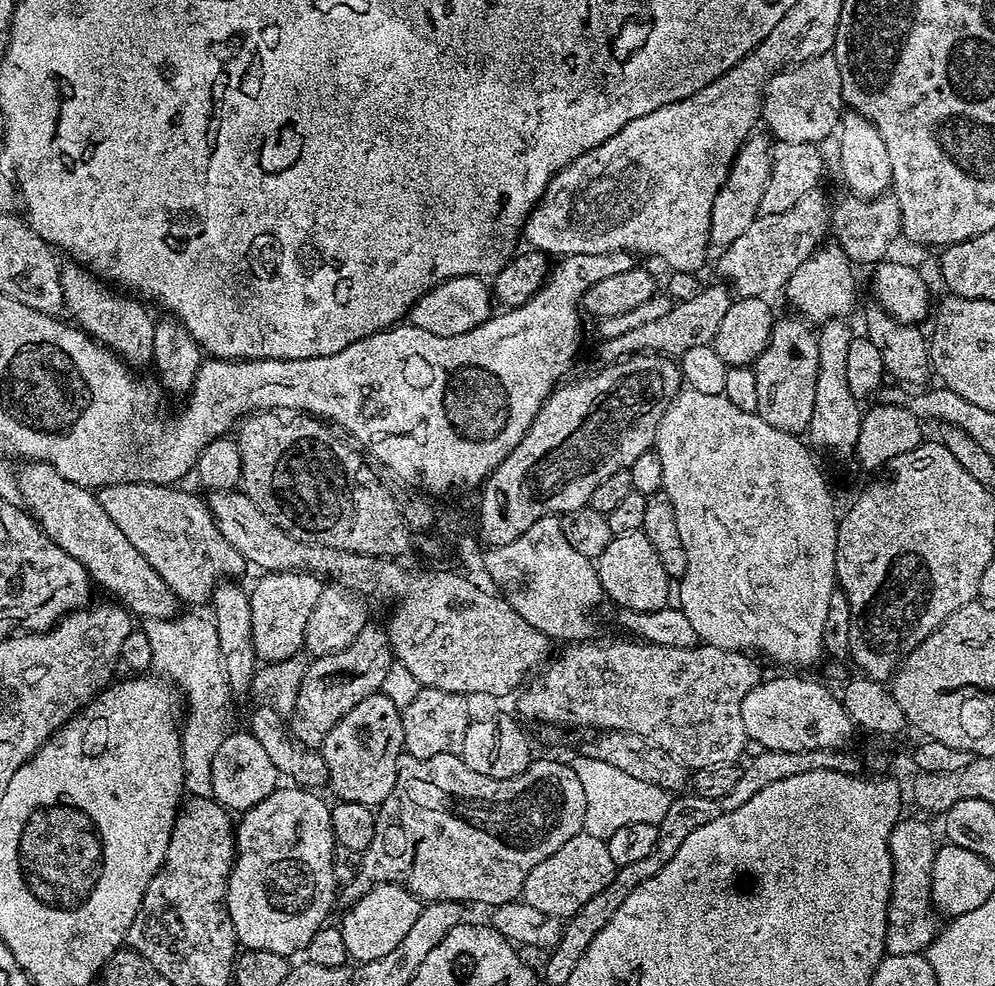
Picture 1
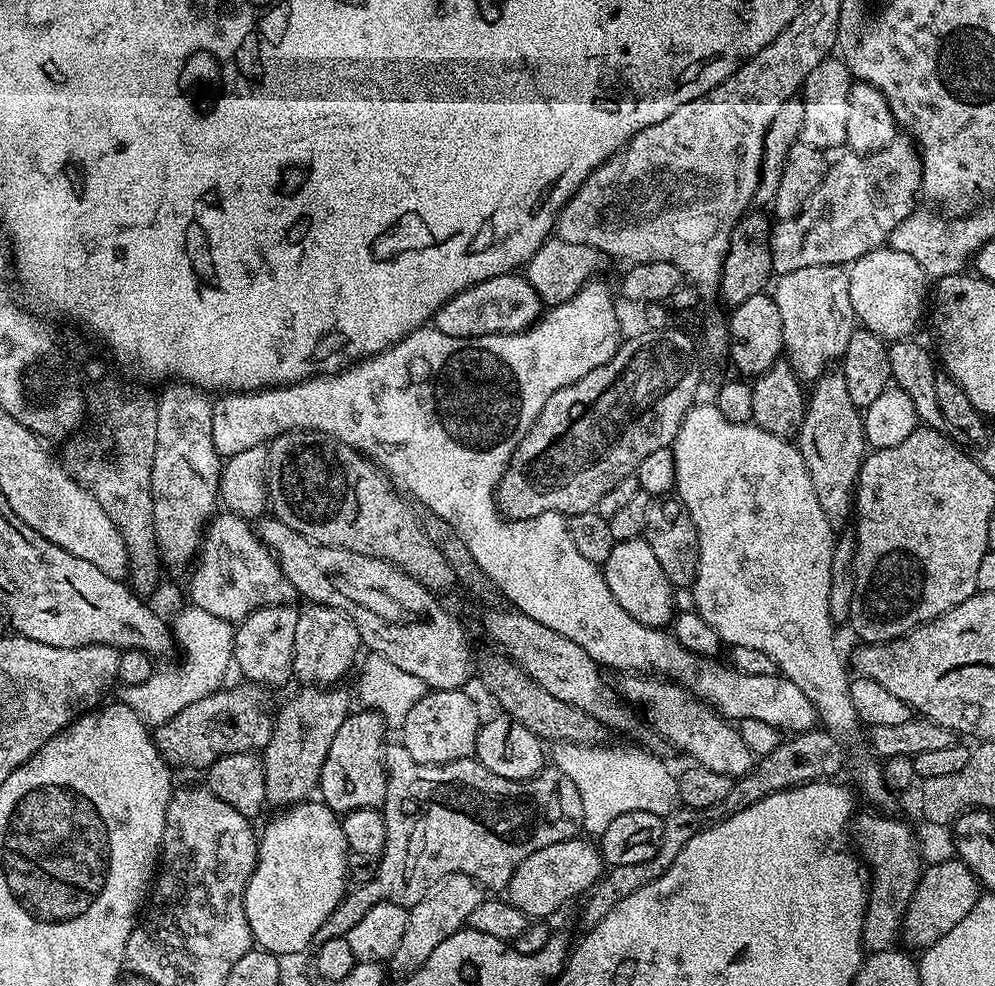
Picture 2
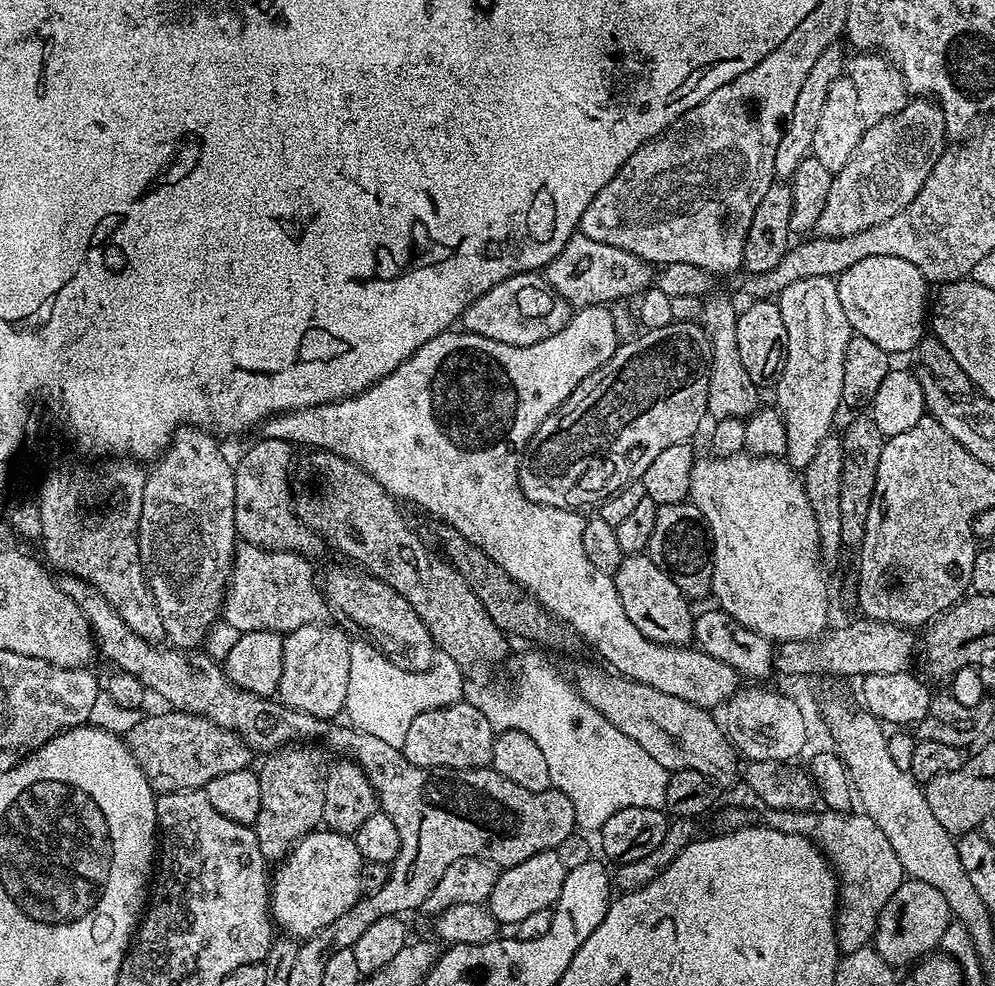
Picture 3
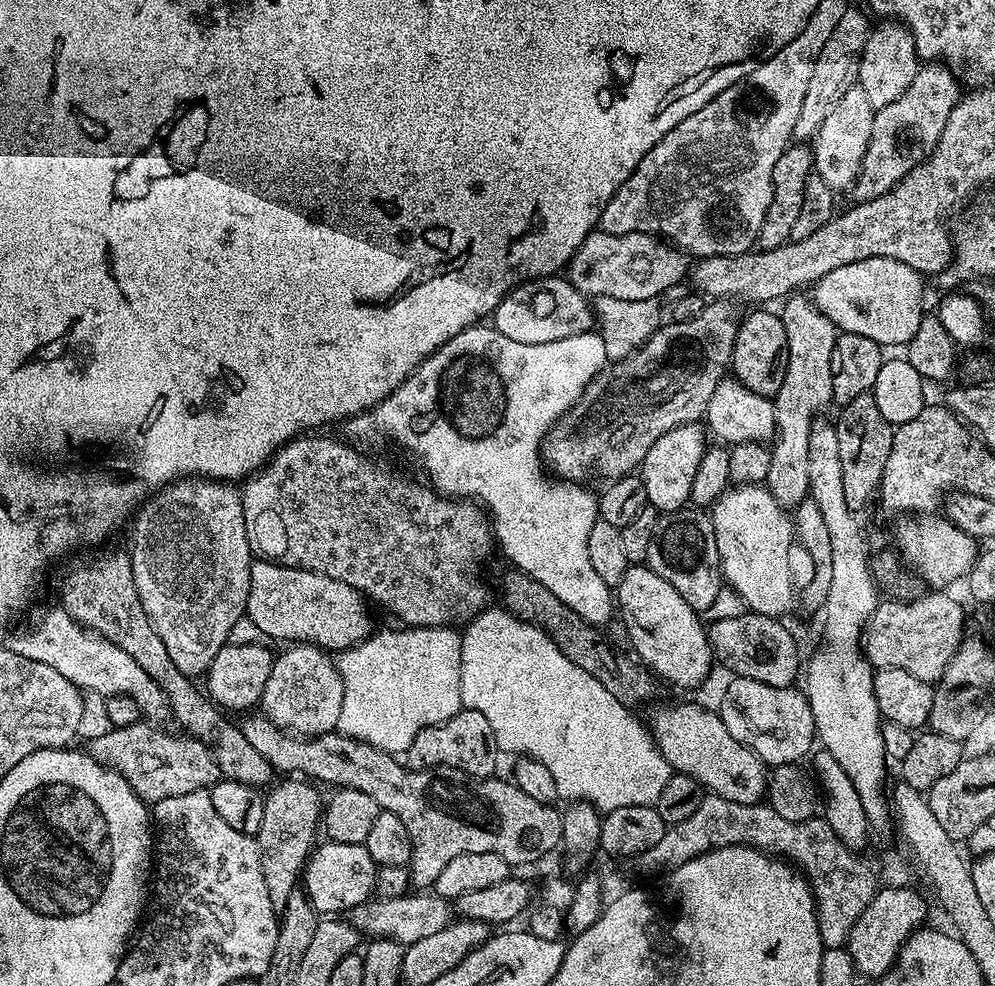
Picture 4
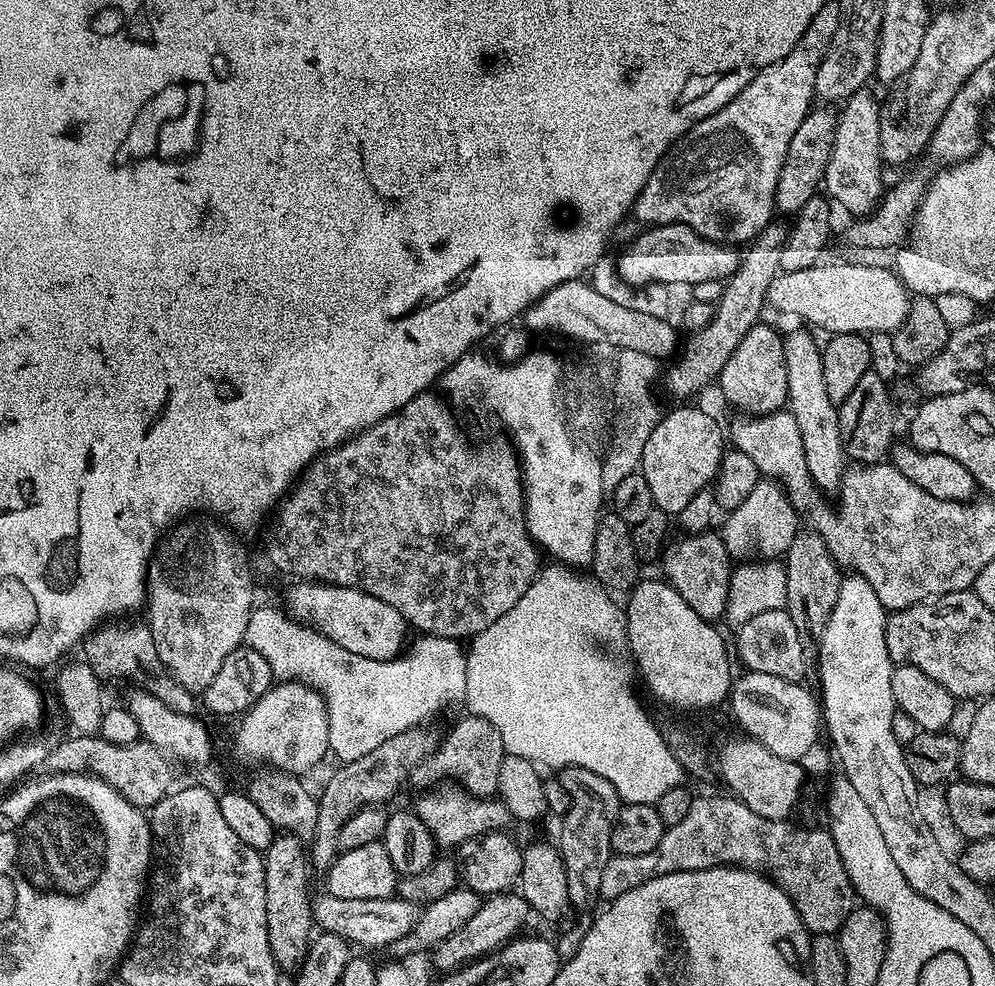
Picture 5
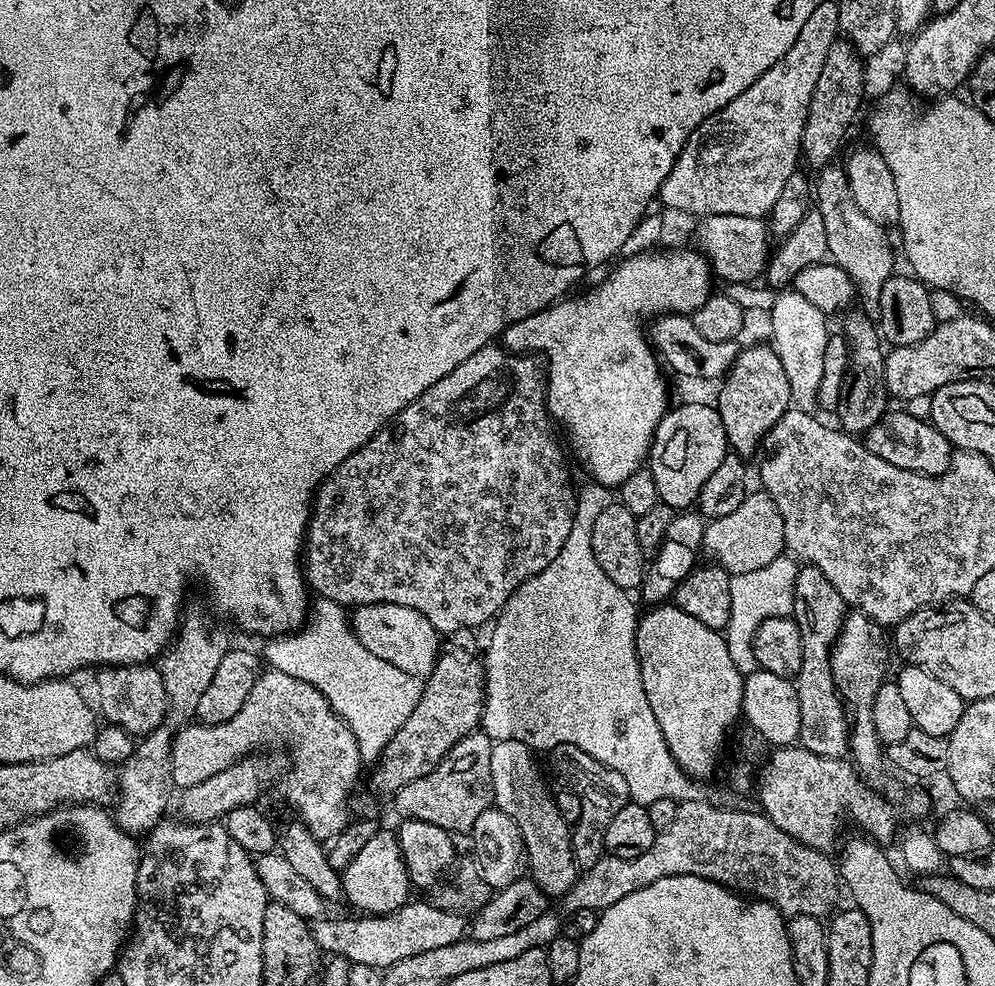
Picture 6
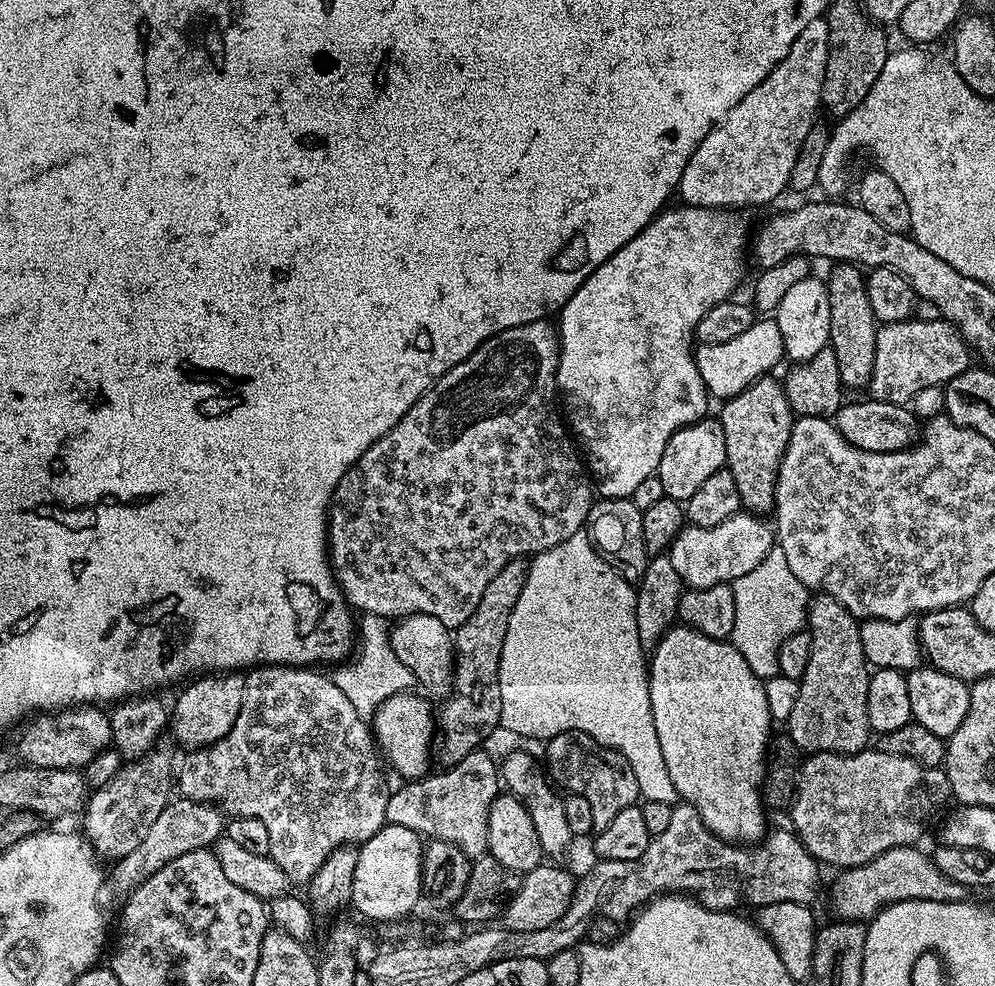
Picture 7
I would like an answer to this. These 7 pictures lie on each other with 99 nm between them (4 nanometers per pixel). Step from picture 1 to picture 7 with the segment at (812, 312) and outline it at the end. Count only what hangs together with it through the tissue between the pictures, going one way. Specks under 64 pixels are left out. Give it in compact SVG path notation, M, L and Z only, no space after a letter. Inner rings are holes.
M741 510L726 518L726 522L718 522L718 526L686 526L678 534L678 538L674 538L666 555L688 588L731 584L742 578L742 574L750 574L750 570L754 570L754 566L758 566L758 562L762 562L762 558L770 554L774 546L774 528L769 521L767 524L764 520L767 519L763 515Z

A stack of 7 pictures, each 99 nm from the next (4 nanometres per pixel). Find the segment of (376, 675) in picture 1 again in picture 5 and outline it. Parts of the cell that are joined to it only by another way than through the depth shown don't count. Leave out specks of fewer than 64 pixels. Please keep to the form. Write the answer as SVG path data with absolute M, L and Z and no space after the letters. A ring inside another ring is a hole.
M277 834L263 853L266 870L266 930L270 950L281 969L295 969L304 963L308 945L314 939L314 921L308 896L309 857L299 836ZM313 928L313 932L312 932Z

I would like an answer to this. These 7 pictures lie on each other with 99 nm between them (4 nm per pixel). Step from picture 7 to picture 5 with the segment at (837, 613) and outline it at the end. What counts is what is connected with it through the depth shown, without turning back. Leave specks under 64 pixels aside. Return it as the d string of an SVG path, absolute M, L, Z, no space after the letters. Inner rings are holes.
M801 530L796 533L794 542L788 548L783 561L786 570L787 611L798 626L798 634L805 646L811 645L814 634L824 627L824 621L830 618L834 602L838 602L838 586L842 575L841 565L830 554L826 542L817 532Z

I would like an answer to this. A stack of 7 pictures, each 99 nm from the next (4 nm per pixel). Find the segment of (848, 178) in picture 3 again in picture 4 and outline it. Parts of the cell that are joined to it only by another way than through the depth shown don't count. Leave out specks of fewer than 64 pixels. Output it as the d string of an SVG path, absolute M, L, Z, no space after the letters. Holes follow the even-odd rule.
M928 62L921 66L914 82L906 86L902 98L894 98L890 106L876 109L874 130L870 130L870 146L866 146L860 172L850 189L851 195L856 195L857 201L873 200L902 182L904 176L938 146L946 118L950 118L950 110L954 110L961 95L960 81L943 62Z

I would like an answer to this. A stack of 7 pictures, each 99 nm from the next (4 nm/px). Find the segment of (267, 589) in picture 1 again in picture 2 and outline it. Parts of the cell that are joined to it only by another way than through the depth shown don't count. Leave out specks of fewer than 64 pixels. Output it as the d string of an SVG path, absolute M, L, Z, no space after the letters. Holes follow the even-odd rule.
M266 604L256 608L245 620L239 621L235 629L232 644L232 654L235 667L240 667L240 672L245 681L261 686L268 684L284 684L293 679L292 659L294 658L294 630L298 626L300 612L292 604Z

